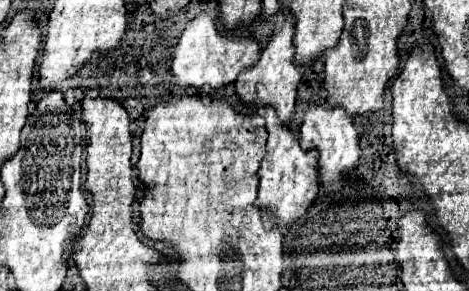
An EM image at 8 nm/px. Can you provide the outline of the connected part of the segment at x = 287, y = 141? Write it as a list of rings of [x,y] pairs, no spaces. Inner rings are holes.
[[[267,107],[263,111],[265,127],[269,133],[267,139],[267,153],[259,167],[259,195],[255,205],[261,209],[263,227],[291,227],[295,221],[307,215],[309,207],[317,199],[319,181],[317,181],[317,153],[315,151],[303,151],[299,145],[299,137],[293,129],[283,127],[275,109]]]

